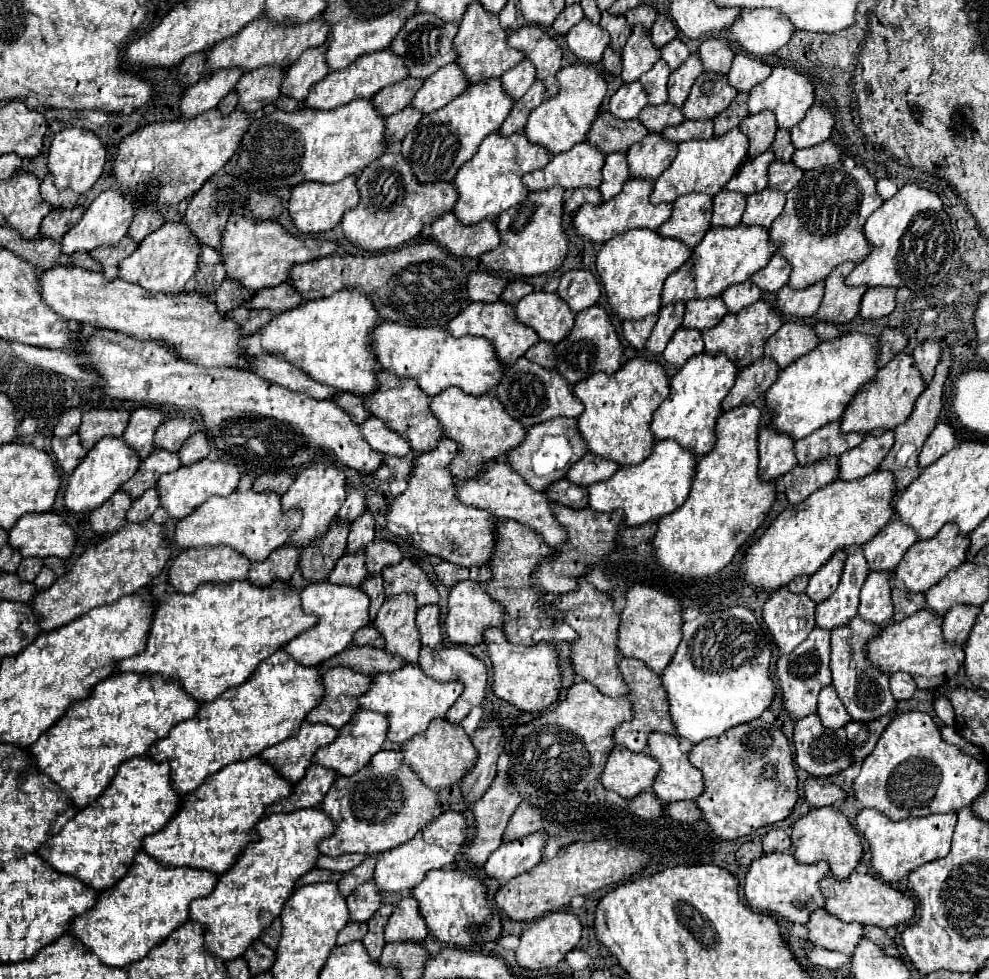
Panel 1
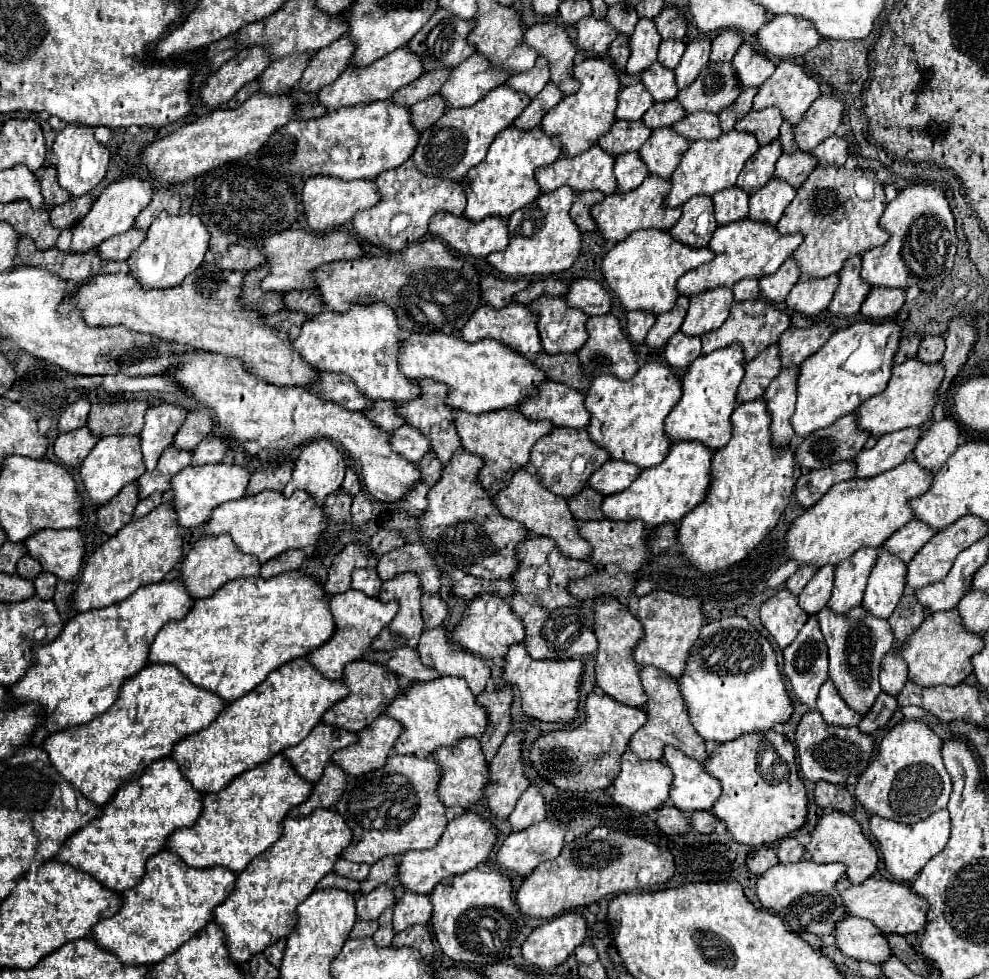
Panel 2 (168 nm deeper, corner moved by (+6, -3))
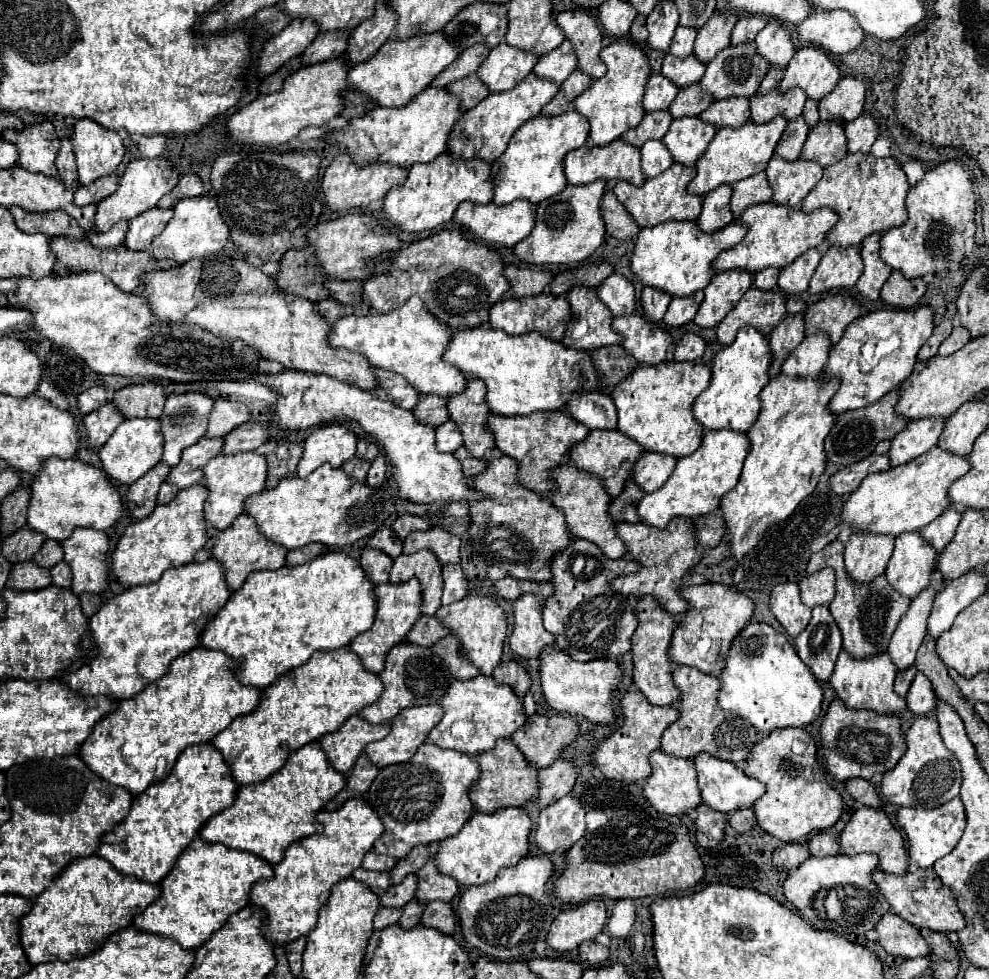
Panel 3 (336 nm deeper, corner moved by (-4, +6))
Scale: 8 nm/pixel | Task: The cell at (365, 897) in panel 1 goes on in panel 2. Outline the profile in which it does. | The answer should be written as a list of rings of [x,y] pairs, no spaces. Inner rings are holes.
[[[377,886],[369,894],[363,894],[357,898],[357,918],[359,920],[377,920],[379,914],[393,904],[395,896],[389,886]]]

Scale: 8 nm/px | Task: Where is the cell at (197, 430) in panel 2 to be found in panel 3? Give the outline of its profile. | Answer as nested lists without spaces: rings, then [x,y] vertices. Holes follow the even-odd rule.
[[[217,399],[213,413],[209,417],[209,429],[207,437],[225,437],[239,425],[247,423],[251,419],[249,407],[231,401],[231,399]]]

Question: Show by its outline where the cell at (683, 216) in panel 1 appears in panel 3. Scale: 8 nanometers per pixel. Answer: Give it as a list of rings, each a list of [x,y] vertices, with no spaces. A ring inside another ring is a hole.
[[[721,185],[721,187],[713,189],[713,193],[707,193],[703,197],[703,211],[697,219],[697,225],[705,233],[719,231],[733,221],[733,215],[731,215],[731,209],[729,209],[731,193],[733,193],[731,185]]]

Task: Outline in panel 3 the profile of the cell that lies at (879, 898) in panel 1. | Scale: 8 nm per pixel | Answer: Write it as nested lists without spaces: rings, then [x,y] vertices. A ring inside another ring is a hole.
[[[931,867],[929,869],[917,869],[917,871],[901,875],[901,877],[879,871],[873,877],[877,879],[879,889],[885,893],[885,899],[891,903],[893,913],[907,919],[911,925],[915,925],[919,929],[925,927],[925,929],[939,931],[939,933],[951,933],[951,931],[965,929],[965,917],[957,907],[955,895],[951,893],[949,887],[945,887],[941,883],[941,879],[937,877],[937,873]]]

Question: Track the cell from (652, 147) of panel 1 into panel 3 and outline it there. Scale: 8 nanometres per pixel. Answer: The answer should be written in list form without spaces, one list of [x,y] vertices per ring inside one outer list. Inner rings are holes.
[[[683,117],[683,119],[673,119],[667,137],[663,137],[663,143],[671,151],[675,163],[695,165],[697,159],[703,157],[715,133],[717,133],[715,125],[707,121],[699,117]]]

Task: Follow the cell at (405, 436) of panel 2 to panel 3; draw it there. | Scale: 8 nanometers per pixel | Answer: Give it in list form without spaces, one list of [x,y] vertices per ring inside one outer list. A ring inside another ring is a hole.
[[[447,421],[445,425],[437,427],[437,449],[455,453],[461,445],[463,445],[463,437],[455,421]]]

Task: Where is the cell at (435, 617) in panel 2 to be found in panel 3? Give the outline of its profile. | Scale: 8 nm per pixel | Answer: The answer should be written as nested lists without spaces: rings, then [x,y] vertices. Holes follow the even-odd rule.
[[[445,565],[443,567],[443,579],[445,579],[445,587],[443,587],[443,605],[455,603],[459,599],[463,599],[469,591],[469,581],[461,571],[461,565]]]

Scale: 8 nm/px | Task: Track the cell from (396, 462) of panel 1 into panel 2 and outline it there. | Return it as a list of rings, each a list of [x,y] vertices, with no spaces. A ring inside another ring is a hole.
[[[427,454],[419,464],[419,470],[421,470],[421,482],[423,484],[427,484],[427,486],[431,486],[431,484],[435,484],[437,482],[437,478],[439,478],[439,474],[441,474],[441,468],[443,468],[443,464],[435,458],[435,454]]]

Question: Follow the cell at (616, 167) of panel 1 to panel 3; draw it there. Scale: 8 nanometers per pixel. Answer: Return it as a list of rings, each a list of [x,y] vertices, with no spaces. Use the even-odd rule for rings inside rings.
[[[647,141],[641,147],[641,165],[645,177],[657,177],[673,165],[673,157],[661,141]]]

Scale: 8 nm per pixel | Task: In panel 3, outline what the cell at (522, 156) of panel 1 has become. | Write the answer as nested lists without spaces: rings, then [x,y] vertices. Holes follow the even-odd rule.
[[[569,109],[557,117],[541,115],[533,121],[521,125],[509,141],[507,151],[493,163],[495,175],[495,197],[493,203],[507,205],[515,199],[527,199],[535,205],[547,197],[561,193],[567,187],[567,177],[563,171],[563,159],[569,151],[585,145],[589,137],[589,121],[581,117],[575,109]]]

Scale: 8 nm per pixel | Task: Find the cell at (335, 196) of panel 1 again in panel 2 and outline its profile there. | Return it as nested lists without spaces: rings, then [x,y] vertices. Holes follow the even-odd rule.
[[[313,176],[305,180],[301,202],[305,210],[305,220],[313,232],[325,232],[329,228],[337,228],[351,220],[357,212],[371,208],[379,200],[373,180],[335,180],[331,176]]]

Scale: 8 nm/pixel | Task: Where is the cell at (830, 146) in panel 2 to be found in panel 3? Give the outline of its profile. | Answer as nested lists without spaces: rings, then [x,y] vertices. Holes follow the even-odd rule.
[[[863,113],[855,121],[845,123],[845,133],[849,141],[847,143],[849,153],[869,153],[871,145],[879,137],[879,123],[871,115]]]

